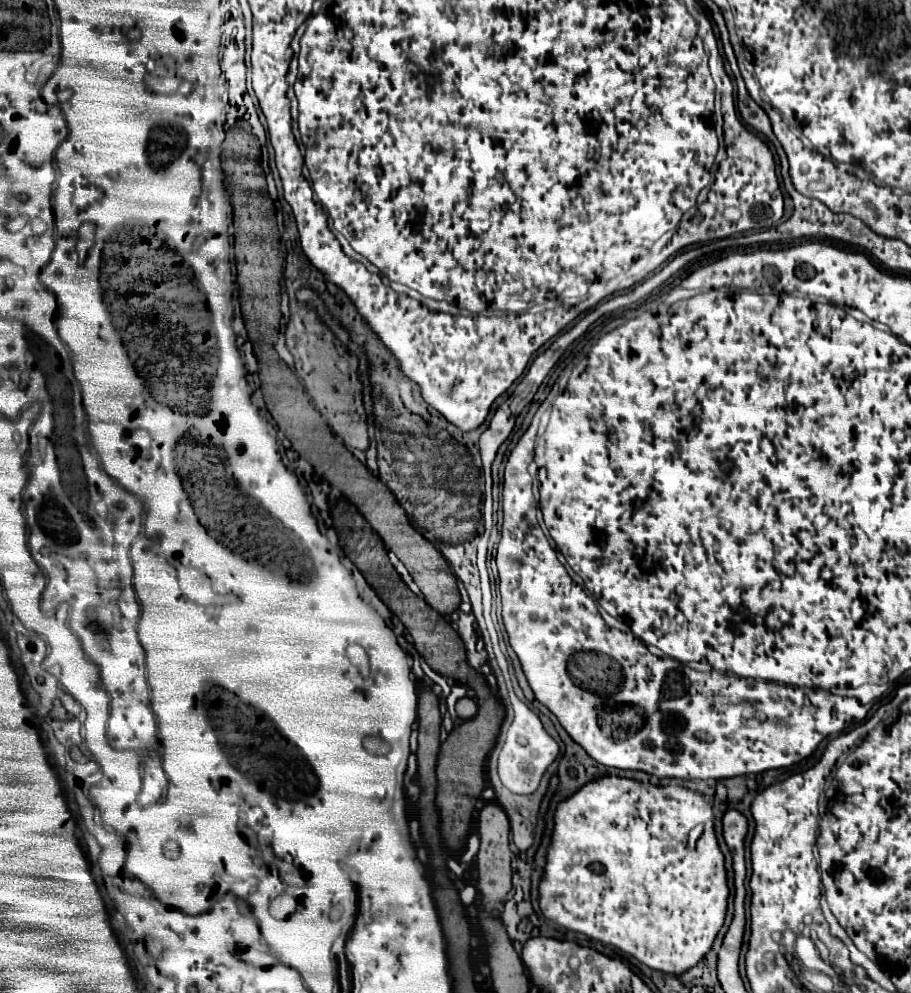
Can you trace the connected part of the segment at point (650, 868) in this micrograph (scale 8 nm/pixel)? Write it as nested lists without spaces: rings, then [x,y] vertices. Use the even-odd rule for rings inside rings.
[[[605,775],[585,783],[571,797],[563,799],[555,809],[553,821],[555,827],[545,855],[547,863],[539,883],[539,907],[547,919],[603,941],[633,955],[643,965],[671,975],[683,975],[683,971],[695,967],[695,963],[711,951],[725,923],[729,885],[723,851],[719,861],[717,855],[711,853],[711,849],[715,849],[715,823],[705,793],[685,785],[661,787],[651,781]],[[697,823],[705,823],[703,849],[689,851],[687,835]],[[595,863],[603,869],[593,871]]]

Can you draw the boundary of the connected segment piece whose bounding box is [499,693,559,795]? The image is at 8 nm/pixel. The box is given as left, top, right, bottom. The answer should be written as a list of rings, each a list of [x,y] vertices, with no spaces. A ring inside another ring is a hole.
[[[511,693],[511,705],[515,711],[515,719],[507,731],[507,739],[505,745],[499,753],[499,777],[503,781],[503,785],[519,795],[527,795],[533,793],[545,773],[545,769],[553,763],[553,759],[559,753],[559,745],[555,743],[555,739],[543,729],[539,717],[523,703],[517,699],[517,695]]]

